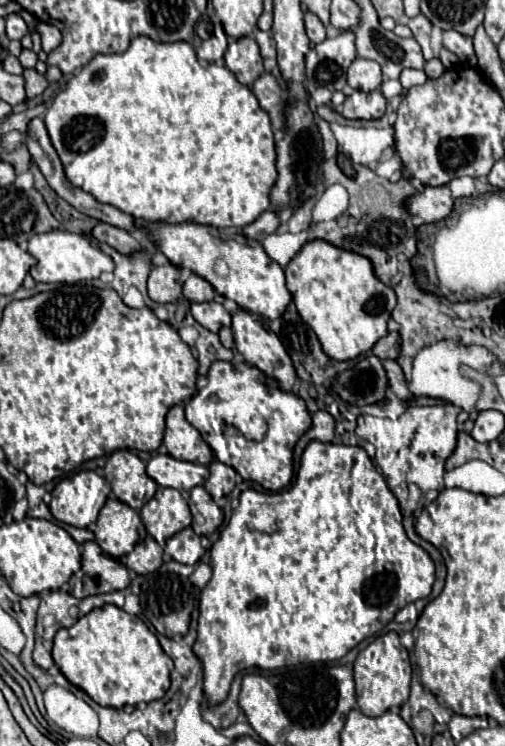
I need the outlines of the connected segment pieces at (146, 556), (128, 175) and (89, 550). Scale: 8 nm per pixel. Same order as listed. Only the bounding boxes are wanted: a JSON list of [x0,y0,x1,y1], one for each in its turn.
[[125,536,163,574],[45,36,277,228],[72,542,131,599]]

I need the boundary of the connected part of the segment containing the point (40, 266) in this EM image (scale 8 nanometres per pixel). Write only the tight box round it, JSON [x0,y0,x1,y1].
[29,230,113,284]

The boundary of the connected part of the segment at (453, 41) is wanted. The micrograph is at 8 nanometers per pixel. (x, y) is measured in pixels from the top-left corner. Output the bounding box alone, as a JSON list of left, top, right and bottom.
[443,30,477,66]

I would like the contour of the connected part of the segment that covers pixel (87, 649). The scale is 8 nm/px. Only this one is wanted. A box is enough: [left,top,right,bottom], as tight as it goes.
[53,604,173,708]

